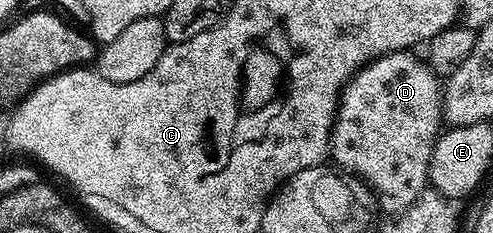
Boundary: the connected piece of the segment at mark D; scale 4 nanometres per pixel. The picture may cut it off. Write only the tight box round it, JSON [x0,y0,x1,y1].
[331,51,443,214]

